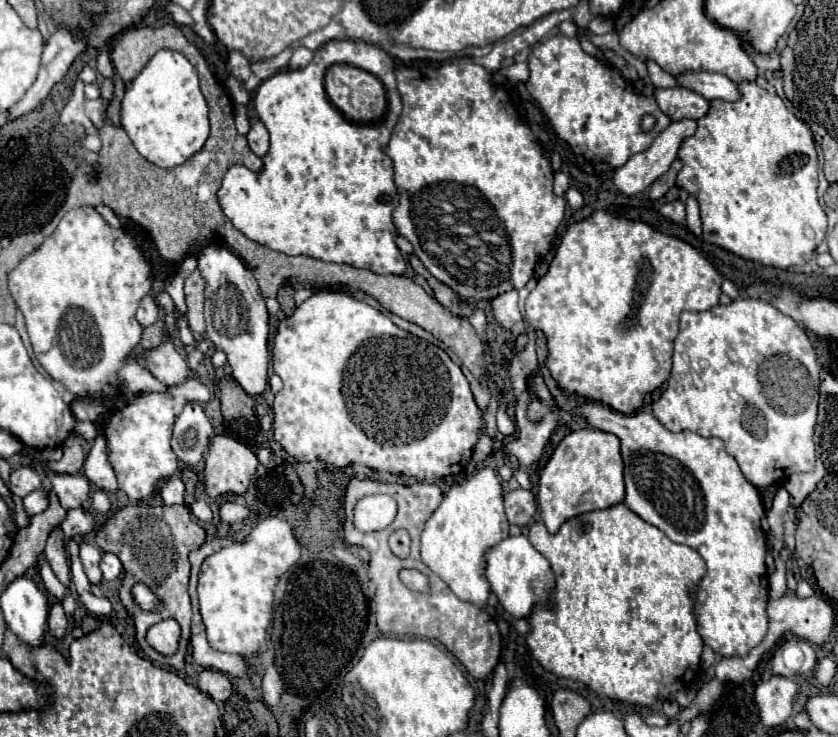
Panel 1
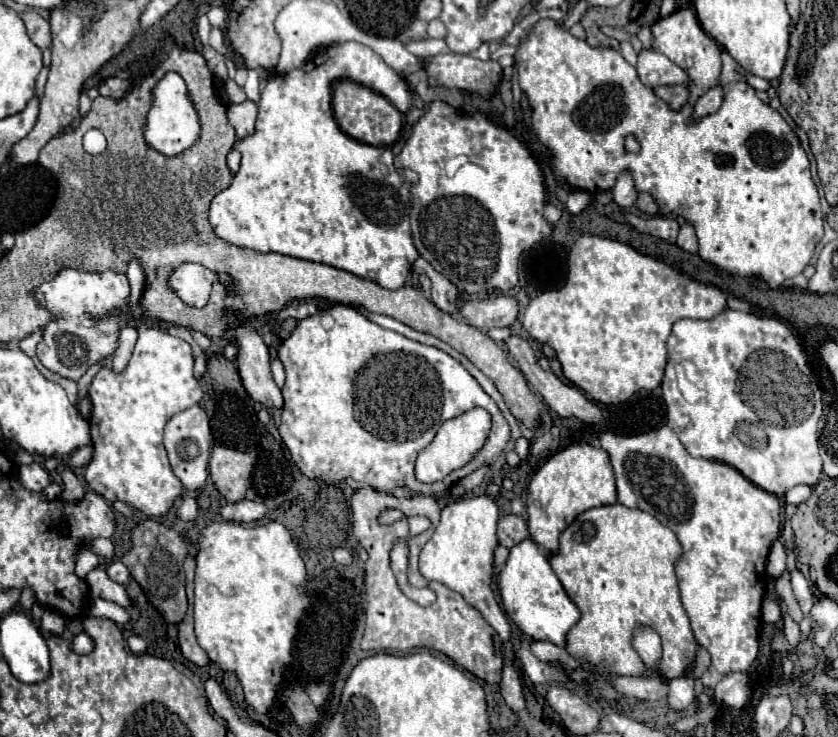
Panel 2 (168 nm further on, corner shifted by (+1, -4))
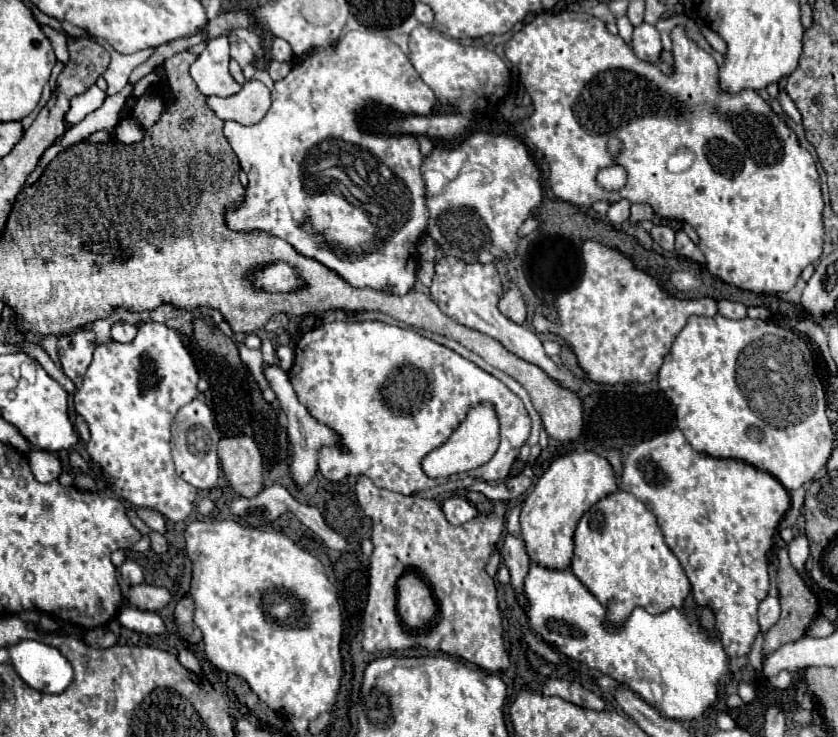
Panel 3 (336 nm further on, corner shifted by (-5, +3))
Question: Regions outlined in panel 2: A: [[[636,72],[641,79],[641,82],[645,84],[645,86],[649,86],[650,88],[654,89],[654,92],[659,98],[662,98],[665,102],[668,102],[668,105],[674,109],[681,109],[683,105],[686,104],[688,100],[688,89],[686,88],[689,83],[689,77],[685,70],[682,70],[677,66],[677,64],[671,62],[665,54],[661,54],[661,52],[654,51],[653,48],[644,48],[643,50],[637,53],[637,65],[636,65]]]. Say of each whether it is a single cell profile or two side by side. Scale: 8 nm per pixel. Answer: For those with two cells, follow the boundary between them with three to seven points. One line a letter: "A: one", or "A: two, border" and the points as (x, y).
A: two, border (685, 87), (681, 84), (665, 84), (657, 85), (654, 89)

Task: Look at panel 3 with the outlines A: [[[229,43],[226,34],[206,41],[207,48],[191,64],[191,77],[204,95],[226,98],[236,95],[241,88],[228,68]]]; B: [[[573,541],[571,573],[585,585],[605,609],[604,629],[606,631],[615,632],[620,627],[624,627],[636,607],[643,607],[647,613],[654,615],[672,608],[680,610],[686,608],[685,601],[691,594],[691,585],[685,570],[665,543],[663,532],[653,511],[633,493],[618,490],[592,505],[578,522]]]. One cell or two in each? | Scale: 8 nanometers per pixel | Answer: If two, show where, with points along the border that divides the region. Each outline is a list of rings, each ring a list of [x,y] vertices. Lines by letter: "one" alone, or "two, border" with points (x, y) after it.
A: one
B: one

